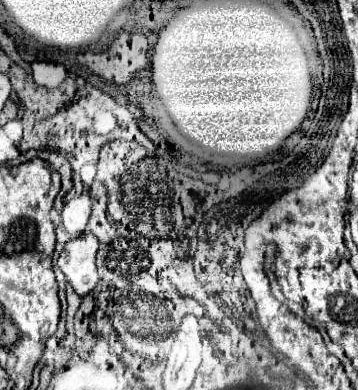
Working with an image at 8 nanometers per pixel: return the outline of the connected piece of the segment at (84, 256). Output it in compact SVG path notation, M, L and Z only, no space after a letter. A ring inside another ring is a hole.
M80 234L64 244L58 256L58 268L66 274L78 296L86 296L98 282L96 272L98 240L94 234Z

